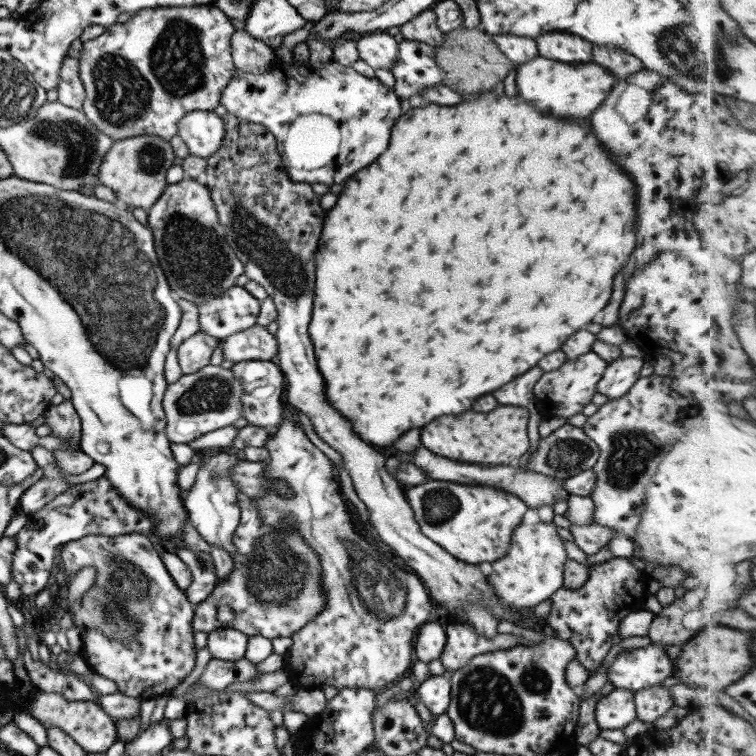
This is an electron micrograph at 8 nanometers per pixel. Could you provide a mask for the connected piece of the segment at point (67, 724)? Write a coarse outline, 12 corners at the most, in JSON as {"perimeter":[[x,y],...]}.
{"perimeter":[[29,690],[21,708],[55,726],[86,753],[116,741],[114,722],[93,701]]}

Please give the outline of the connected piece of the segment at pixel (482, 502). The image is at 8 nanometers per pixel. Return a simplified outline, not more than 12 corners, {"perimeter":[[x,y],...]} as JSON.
{"perimeter":[[433,479],[404,497],[453,558],[492,563],[528,509],[503,490]]}

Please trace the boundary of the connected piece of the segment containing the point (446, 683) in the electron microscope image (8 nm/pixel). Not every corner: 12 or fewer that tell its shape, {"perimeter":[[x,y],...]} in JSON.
{"perimeter":[[430,675],[415,686],[435,717],[449,706],[450,678]]}

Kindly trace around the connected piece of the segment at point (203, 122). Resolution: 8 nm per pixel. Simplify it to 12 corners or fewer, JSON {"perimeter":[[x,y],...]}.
{"perimeter":[[213,111],[187,112],[177,135],[188,155],[207,159],[223,139]]}

